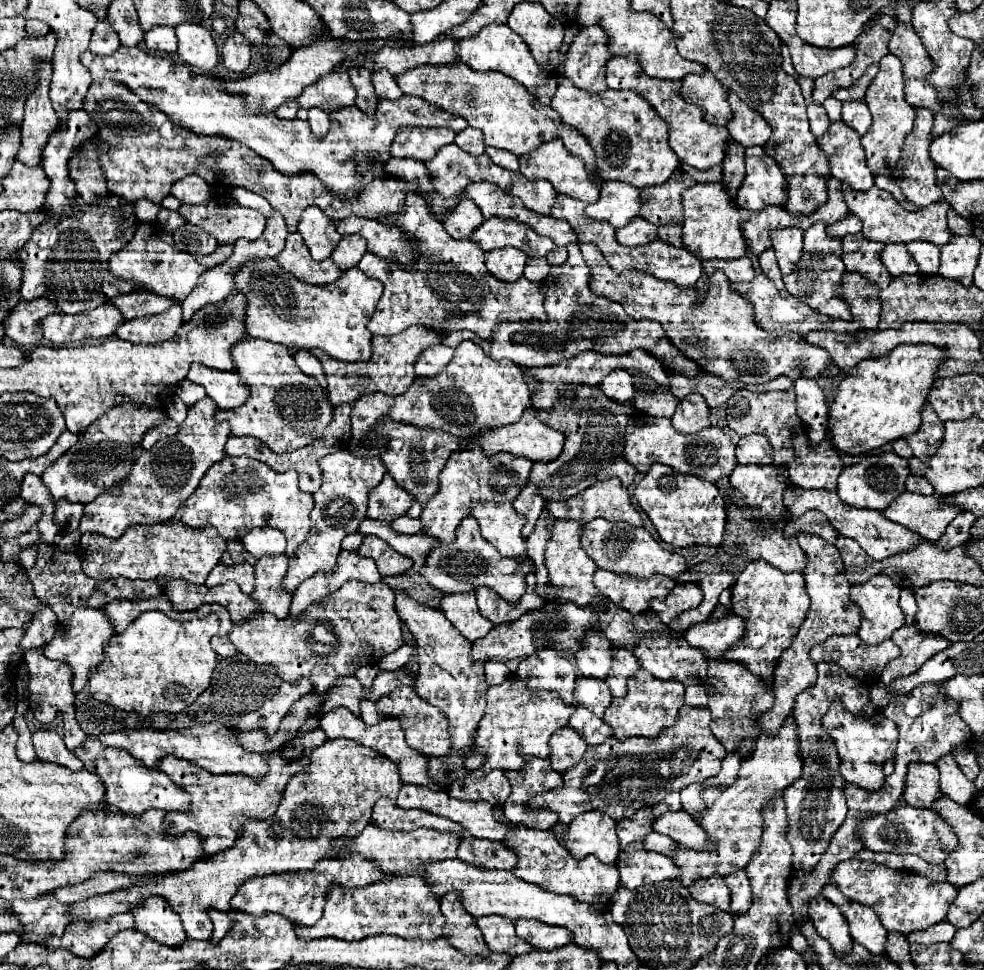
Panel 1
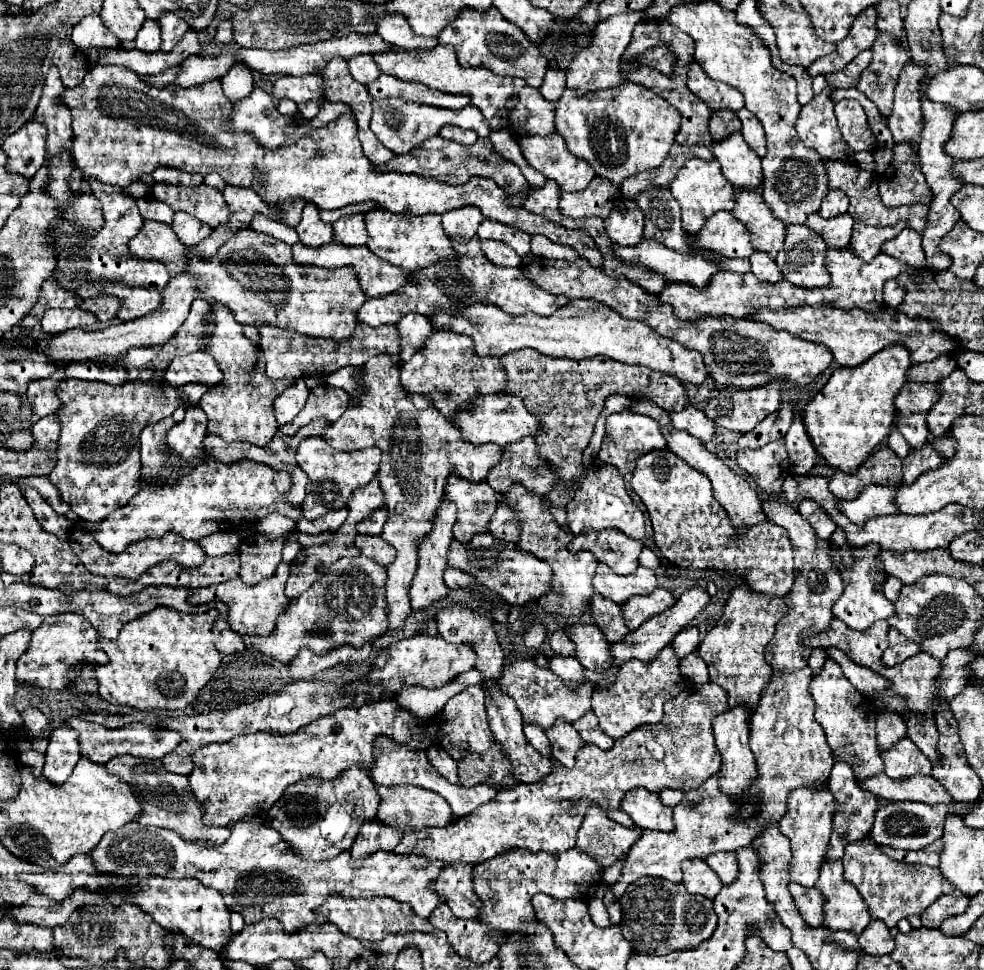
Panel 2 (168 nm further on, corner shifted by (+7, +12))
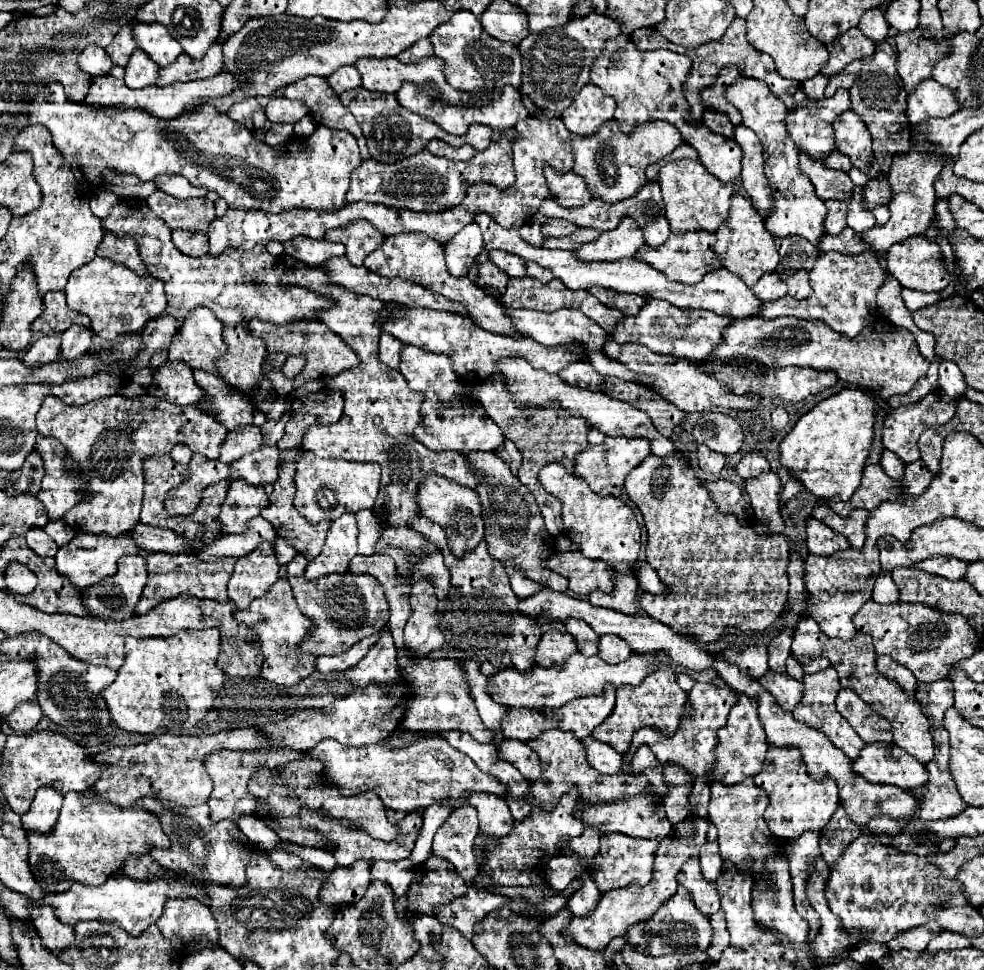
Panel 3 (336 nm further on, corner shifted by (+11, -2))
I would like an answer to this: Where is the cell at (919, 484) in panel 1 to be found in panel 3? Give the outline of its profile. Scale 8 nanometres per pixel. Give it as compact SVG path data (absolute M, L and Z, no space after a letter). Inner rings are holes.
M916 461L912 465L906 465L904 471L904 491L910 495L920 495L930 487L932 481L932 473L928 471L928 467L924 467L924 461Z

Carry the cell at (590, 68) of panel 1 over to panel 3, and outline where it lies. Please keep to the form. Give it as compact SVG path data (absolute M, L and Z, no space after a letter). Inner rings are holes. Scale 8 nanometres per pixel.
M588 83L572 107L564 111L562 121L568 131L580 137L588 137L594 135L608 119L612 119L614 109L616 103L612 103L612 99L608 99L608 95L604 95L598 87L592 87L592 83Z

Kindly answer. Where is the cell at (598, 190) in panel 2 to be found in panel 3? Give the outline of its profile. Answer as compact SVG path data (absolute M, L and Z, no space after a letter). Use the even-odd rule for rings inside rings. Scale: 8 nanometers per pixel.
M548 219L544 225L542 225L542 235L544 237L566 237L570 233L574 233L578 227L564 221L564 219Z

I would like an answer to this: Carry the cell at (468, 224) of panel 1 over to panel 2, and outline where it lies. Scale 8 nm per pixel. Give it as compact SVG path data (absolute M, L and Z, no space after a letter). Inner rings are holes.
M468 205L468 207L460 207L460 209L452 209L452 211L444 213L442 227L448 237L468 239L468 237L476 235L476 229L482 219L484 219L484 215L480 213L480 209Z

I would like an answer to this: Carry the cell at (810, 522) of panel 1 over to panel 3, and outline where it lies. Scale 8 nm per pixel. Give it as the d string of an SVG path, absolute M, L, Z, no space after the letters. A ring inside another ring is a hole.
M808 519L806 525L806 543L808 543L808 551L814 555L822 555L828 557L836 551L844 551L850 549L850 543L844 535L840 533L832 533L832 529L824 527L824 523L816 521L816 519Z

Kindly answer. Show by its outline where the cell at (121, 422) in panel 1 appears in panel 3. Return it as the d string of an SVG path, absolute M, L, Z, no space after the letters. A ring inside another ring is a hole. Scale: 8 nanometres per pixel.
M112 395L88 403L88 407L64 407L60 399L48 397L36 415L36 425L40 435L58 439L70 451L68 461L76 459L82 465L88 487L92 487L92 495L68 511L64 517L66 525L76 533L104 533L110 537L118 537L138 523L144 489L142 463L146 457L168 455L172 445L182 443L206 459L218 459L228 435L228 429L220 421L200 415L196 405L180 407L148 395L134 399Z

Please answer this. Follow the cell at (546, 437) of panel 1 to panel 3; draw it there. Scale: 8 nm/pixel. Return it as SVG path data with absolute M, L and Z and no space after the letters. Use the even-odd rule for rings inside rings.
M428 389L424 393L424 403L420 409L422 423L412 431L414 439L418 439L422 445L426 445L432 451L458 451L458 453L472 453L472 451L496 451L500 443L504 443L504 437L500 435L500 429L492 419L488 417L485 409L476 400L476 417L473 413L474 400L471 396L462 399L452 399L449 405L444 405L438 395Z

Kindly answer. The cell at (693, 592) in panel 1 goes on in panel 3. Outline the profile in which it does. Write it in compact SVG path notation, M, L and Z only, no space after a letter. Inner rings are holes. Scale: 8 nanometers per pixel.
M604 635L598 643L598 657L610 665L622 663L632 655L630 647L618 635Z

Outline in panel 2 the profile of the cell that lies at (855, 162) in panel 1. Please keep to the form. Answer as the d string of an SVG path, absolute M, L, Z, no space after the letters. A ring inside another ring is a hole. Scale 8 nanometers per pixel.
M826 91L802 107L796 121L796 131L802 143L810 149L816 149L822 159L854 163L854 151L842 139L838 121L834 117L834 103Z

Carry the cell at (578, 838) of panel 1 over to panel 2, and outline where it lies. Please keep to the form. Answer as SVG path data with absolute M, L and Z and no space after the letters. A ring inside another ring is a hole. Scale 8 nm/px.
M594 803L588 807L576 835L576 849L596 857L598 865L608 867L620 857L620 853L626 853L634 845L640 831L622 827L606 817L600 819L600 815L606 815L600 805Z

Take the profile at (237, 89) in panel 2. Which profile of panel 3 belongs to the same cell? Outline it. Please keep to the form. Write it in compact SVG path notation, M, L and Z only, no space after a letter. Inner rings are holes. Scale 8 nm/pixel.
M242 99L236 107L232 107L232 111L228 111L228 117L242 123L250 131L260 131L266 125L264 109L256 99Z

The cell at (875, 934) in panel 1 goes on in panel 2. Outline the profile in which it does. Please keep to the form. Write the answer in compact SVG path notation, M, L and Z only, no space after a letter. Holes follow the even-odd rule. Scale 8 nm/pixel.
M824 861L816 889L824 895L824 927L846 929L860 935L872 921L866 901L842 875L842 861Z

